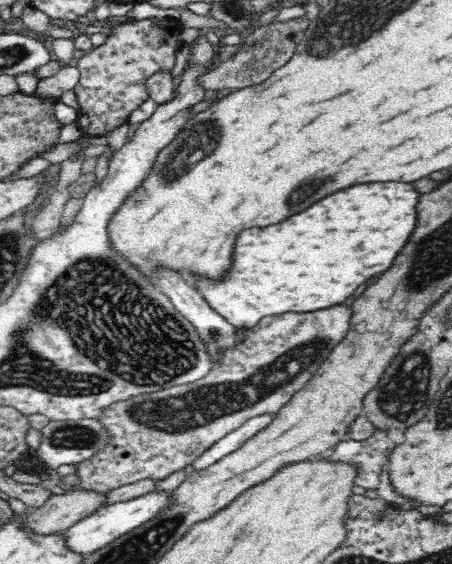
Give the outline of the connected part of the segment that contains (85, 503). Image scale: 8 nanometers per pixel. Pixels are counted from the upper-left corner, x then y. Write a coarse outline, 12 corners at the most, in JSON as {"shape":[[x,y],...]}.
{"shape":[[76,486],[30,510],[23,525],[63,533],[101,509],[107,494]]}

